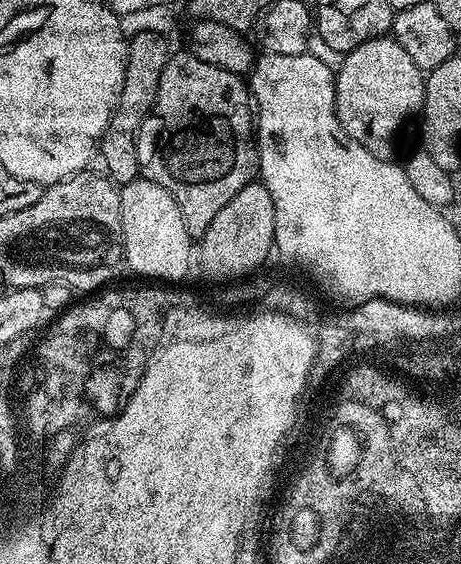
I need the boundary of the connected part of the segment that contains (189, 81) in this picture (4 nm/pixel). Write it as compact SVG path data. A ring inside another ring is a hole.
M189 51L182 52L176 57L175 54L168 56L165 71L161 71L161 83L153 102L153 113L159 117L144 119L135 142L135 158L139 160L142 180L157 183L173 195L188 235L198 239L209 223L213 223L217 211L221 211L241 187L252 184L257 169L257 145L253 140L253 102L248 82L240 74L205 63Z

